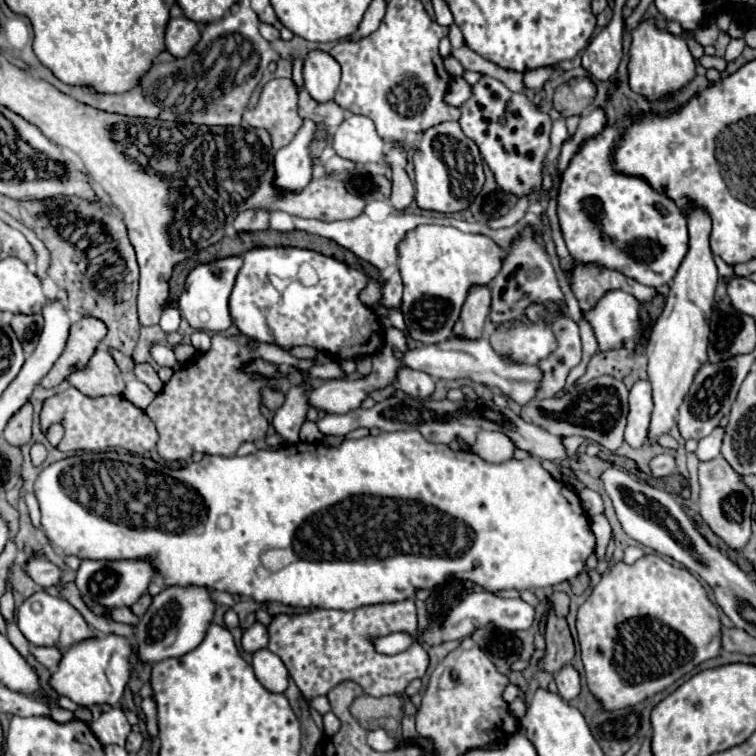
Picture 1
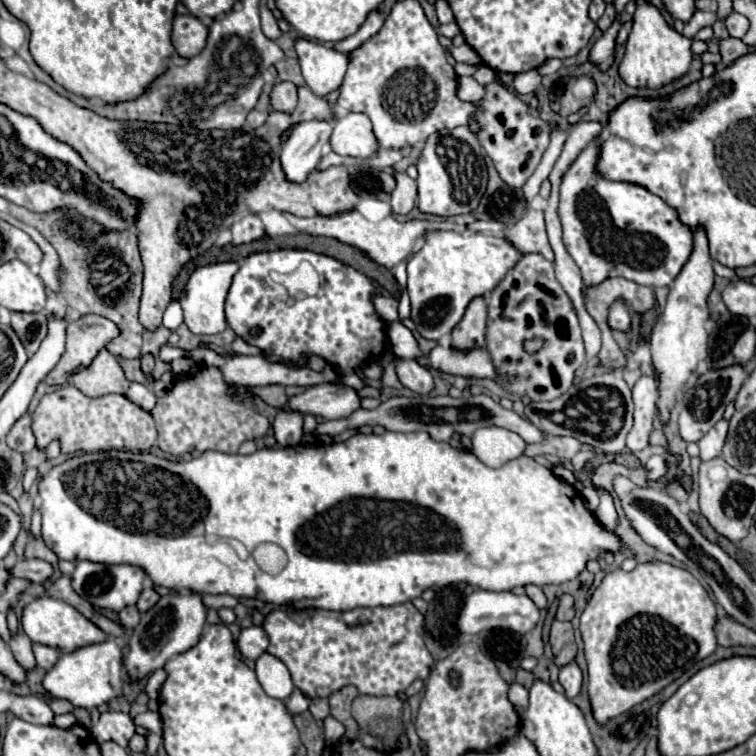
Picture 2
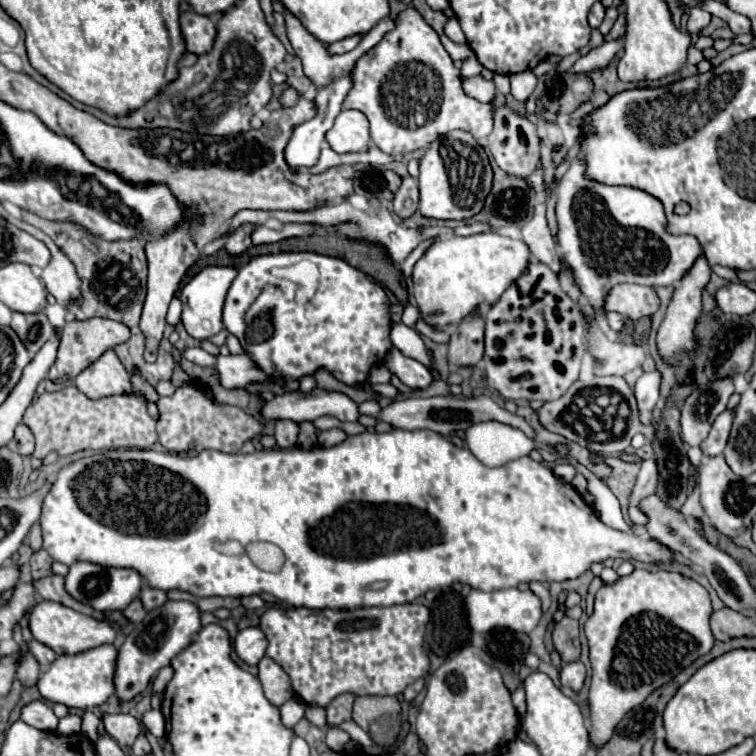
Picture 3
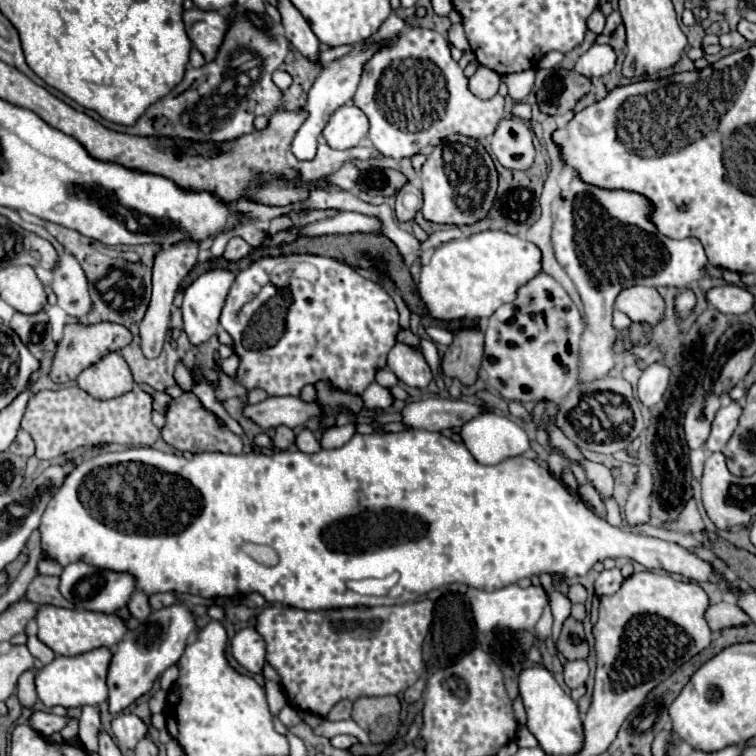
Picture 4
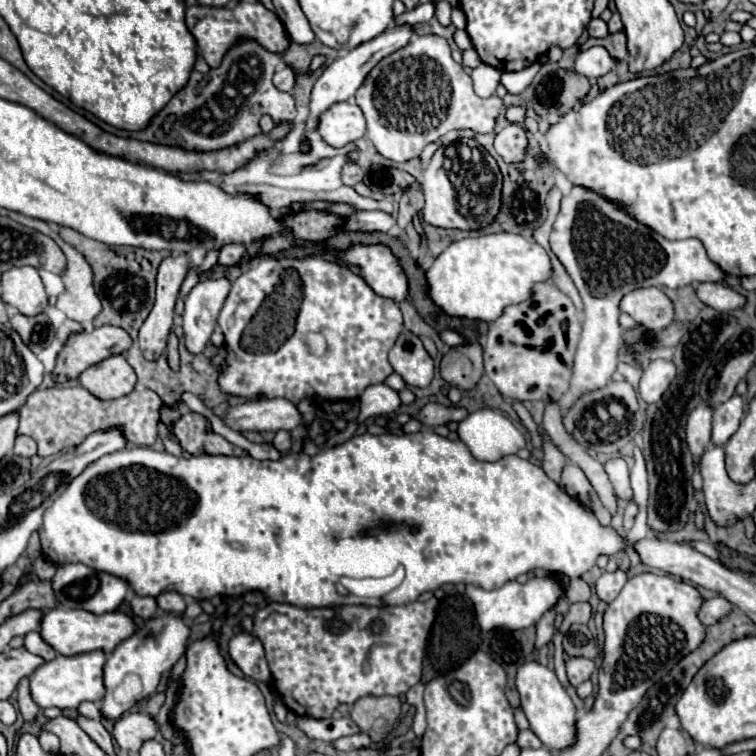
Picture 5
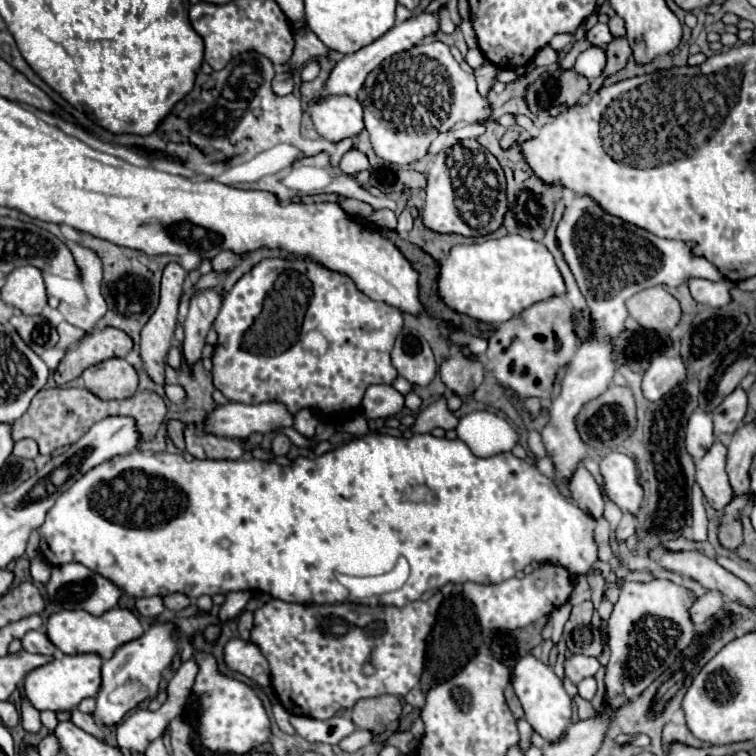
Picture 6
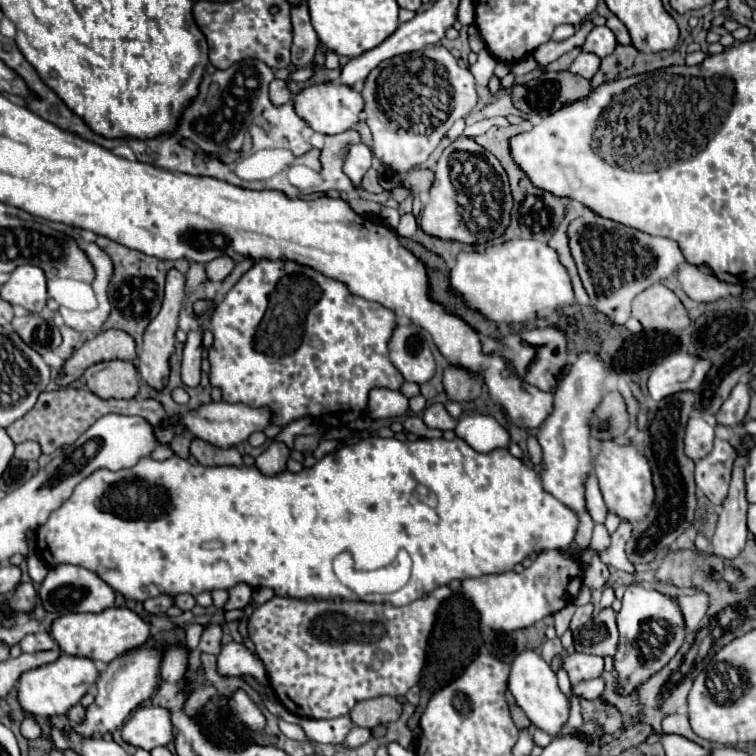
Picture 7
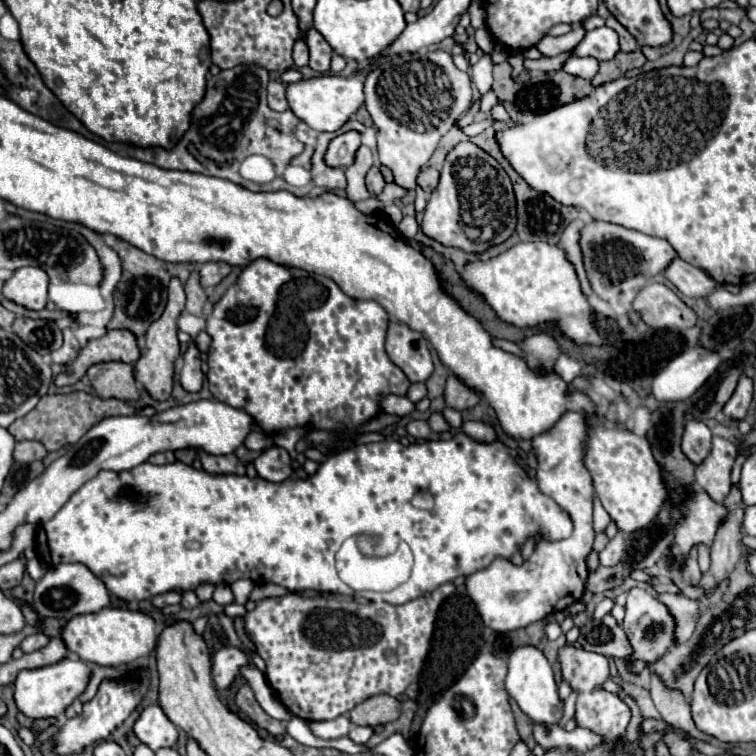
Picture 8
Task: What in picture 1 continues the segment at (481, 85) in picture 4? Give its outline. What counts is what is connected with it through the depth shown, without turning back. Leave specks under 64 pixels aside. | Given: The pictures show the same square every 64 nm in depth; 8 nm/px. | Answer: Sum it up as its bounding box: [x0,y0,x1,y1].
[444,78,472,106]

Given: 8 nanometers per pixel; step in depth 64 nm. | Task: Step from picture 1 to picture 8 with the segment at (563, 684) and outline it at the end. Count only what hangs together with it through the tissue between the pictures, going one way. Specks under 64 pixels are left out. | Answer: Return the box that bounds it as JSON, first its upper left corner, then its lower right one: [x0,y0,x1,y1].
[558,646,630,740]

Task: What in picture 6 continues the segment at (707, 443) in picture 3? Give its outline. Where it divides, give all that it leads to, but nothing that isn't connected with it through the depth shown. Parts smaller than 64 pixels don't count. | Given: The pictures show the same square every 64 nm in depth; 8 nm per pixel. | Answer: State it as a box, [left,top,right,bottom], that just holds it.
[714,386,746,434]

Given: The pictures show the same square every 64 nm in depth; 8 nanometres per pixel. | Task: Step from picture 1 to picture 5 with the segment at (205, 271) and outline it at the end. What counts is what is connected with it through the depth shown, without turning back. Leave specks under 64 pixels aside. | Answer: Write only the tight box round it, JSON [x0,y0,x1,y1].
[184,278,230,354]

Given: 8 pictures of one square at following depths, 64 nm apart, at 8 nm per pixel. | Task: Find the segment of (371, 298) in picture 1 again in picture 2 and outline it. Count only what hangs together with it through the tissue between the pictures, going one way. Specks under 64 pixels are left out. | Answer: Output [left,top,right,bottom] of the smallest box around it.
[372,296,398,322]

